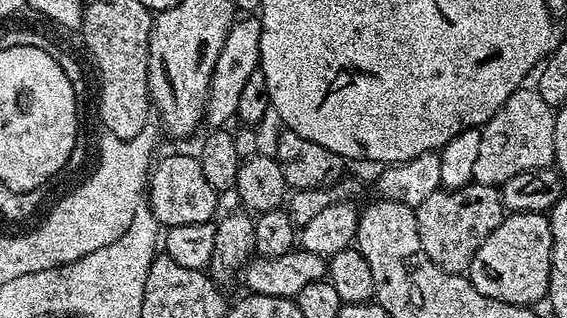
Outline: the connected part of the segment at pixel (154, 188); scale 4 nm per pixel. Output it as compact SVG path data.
M194 153L171 154L160 163L158 161L149 175L149 205L163 228L212 221L219 198L213 184L205 180L205 172L201 172L201 164Z

